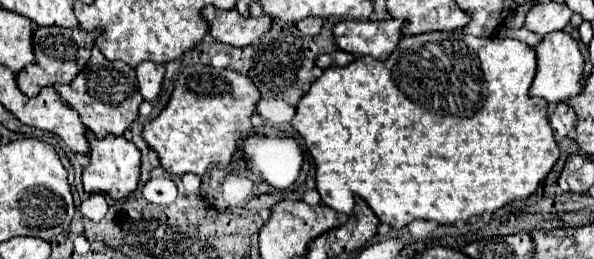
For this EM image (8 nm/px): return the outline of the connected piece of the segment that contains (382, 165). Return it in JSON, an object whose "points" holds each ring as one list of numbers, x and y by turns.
{"points":[[441,31,441,33,421,33,421,35,401,37,395,51,385,61,363,55,351,61,351,65,327,67,323,75,313,81,311,89,301,97,301,101,297,103,297,113,291,121,291,125,305,139,305,145,315,159,315,169,317,169,315,185,321,195,321,201,327,207,333,207,335,211,351,215,353,197,359,195,361,199,367,201,367,205,383,223,389,223,391,227,401,229,415,219,433,219,441,225,451,225,455,221,467,221,469,217,481,215,485,211,493,213,509,201,527,199,559,159,559,147,553,139,553,129,547,119,547,103,539,105,541,101,529,97,529,87,535,75,535,63,537,59,535,59,533,47,517,39,509,37,483,39,475,35,465,35,463,31,449,31,449,33]]}

